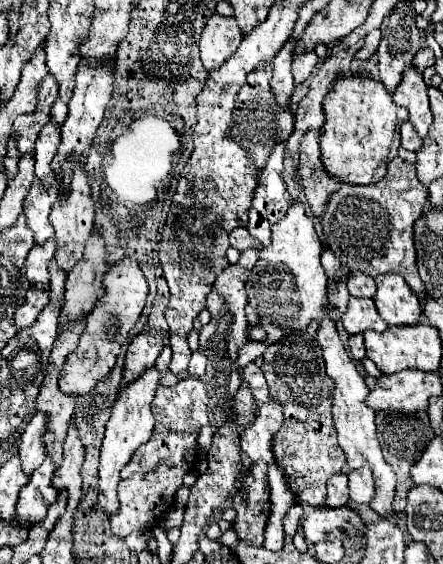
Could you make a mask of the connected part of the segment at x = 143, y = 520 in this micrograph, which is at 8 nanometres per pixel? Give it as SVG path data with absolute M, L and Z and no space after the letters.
M187 377L173 387L159 385L151 403L155 429L151 439L141 445L127 467L121 471L119 501L121 509L111 517L111 531L125 539L133 531L151 531L159 525L159 517L173 505L175 491L183 485L183 475L189 473L197 455L197 435L209 423L207 391L201 379Z

